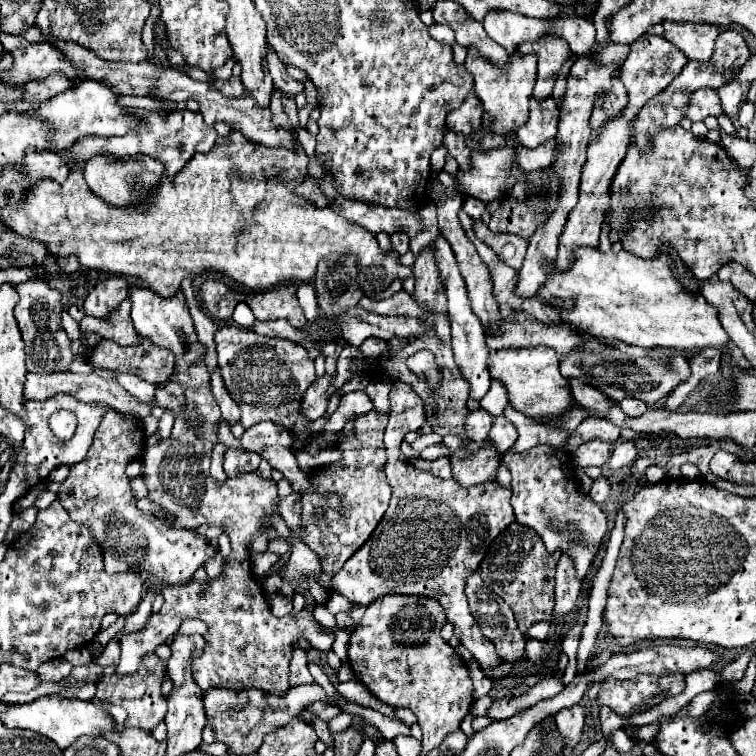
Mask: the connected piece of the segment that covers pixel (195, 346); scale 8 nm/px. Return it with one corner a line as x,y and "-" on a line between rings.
130,288
130,302
132,302
132,322
138,334
146,336
148,340
154,340
160,348
166,348
174,352
174,372
186,372
192,364
206,358
206,346
200,344
196,336
196,328
192,322
192,316
188,312
188,306
184,302
182,294
176,294
172,298
162,298
150,288

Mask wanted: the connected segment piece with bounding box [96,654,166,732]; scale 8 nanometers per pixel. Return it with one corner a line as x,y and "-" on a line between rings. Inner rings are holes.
146,654
142,666
130,676
104,676
96,682
96,698
106,700
110,704
118,704
128,712
126,726
128,728
142,728
152,732
152,728
164,720
166,716
166,696
162,694
162,682
166,678
164,660
156,654

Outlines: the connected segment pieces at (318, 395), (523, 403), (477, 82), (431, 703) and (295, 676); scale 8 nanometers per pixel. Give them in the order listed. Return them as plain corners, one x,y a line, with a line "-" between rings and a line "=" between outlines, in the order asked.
324,374
322,378
318,378
318,380
306,390
306,394
304,394
304,398
302,398
302,412
304,412
306,418
316,420
316,418
324,416
324,412
326,412
326,408
328,408
328,396
326,396
326,392
328,392
332,380
334,380
334,376
=
530,346
530,348
494,350
492,360
488,362
488,370
492,378
504,382
512,408
528,418
552,420
562,416
562,412
568,412
576,404
568,380
558,370
558,354
552,348
=
476,48
468,50
466,64
464,68
472,74
474,78
474,92
482,100
484,106
484,130
496,134
496,136
510,136
512,132
518,130
518,126
526,124
528,116
528,104
532,96
532,88
536,82
536,58
534,54
522,56
522,54
512,54
508,68
498,68
490,64
488,60
482,60
=
382,596
382,600
374,600
374,604
366,608
360,626
350,634
348,644
348,664
356,678
370,690
370,694
384,704
414,712
418,726
422,728
422,754
438,748
438,744
442,744
450,732
460,728
462,718
470,712
474,700
466,662
440,636
444,624
446,614
442,612
442,604
438,604
438,600
424,596
=
294,644
292,646
292,660
290,660
290,684
296,686
296,684
308,684
308,682
314,682
314,678
308,672
306,652

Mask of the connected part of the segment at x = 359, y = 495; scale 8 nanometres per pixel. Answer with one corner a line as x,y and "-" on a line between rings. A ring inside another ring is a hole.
368,412
362,414
356,419
356,436
348,438
344,442
338,444
338,450
342,454
342,458
330,466
322,466
316,468
310,474
312,484
318,488
318,494
304,494
302,496
302,524
304,524
304,534
302,534
302,542
306,542
310,546
310,550
314,550
322,562
324,574
320,578
320,584
328,590
330,588
330,578
344,566
344,562
368,540
368,536
372,534
372,530
376,528
376,524
380,522
380,518
384,516
388,502
390,502
390,486
386,484
386,474
382,472
384,464
386,464
386,446
382,444
382,436
384,436
384,428
388,423
386,414
378,414
378,412
-
336,490
336,494
340,494
344,500
344,508
340,512
334,512
330,508
326,508
326,516
324,520
314,520
312,516
312,508
314,506
324,506
324,492
332,492

